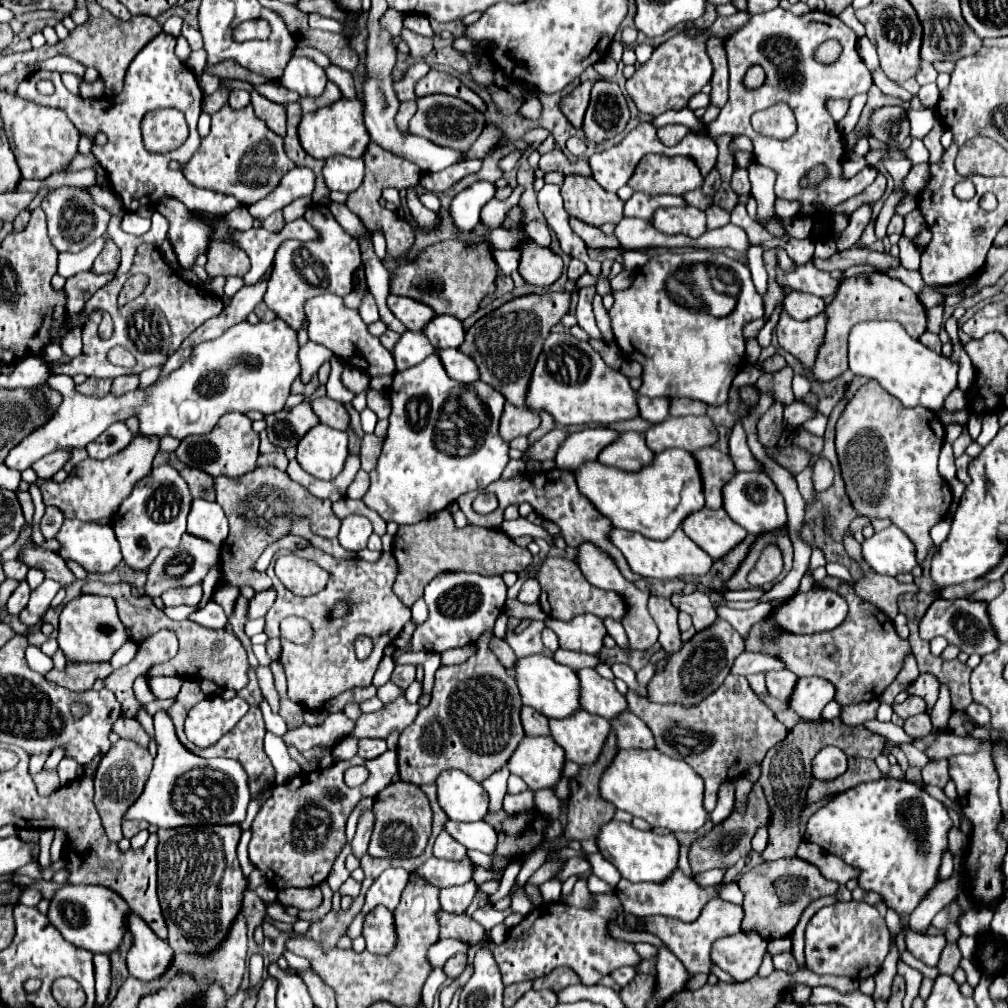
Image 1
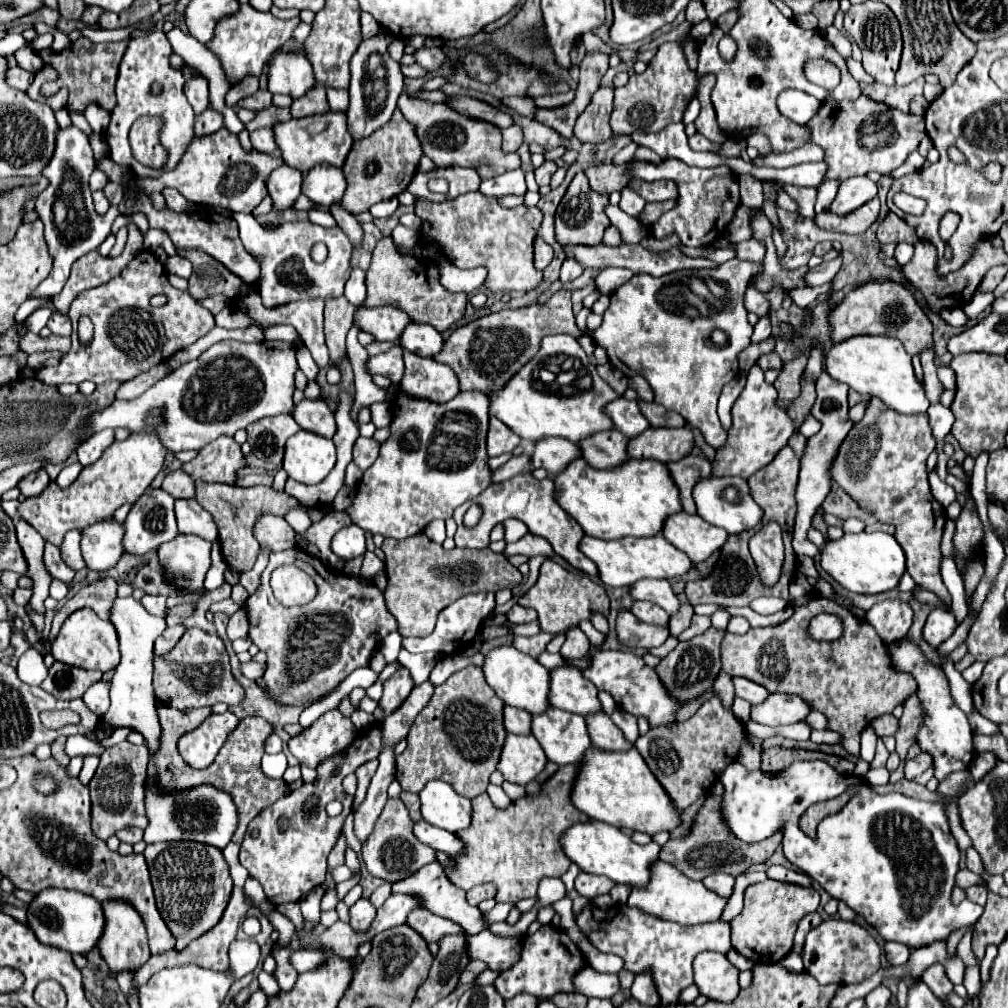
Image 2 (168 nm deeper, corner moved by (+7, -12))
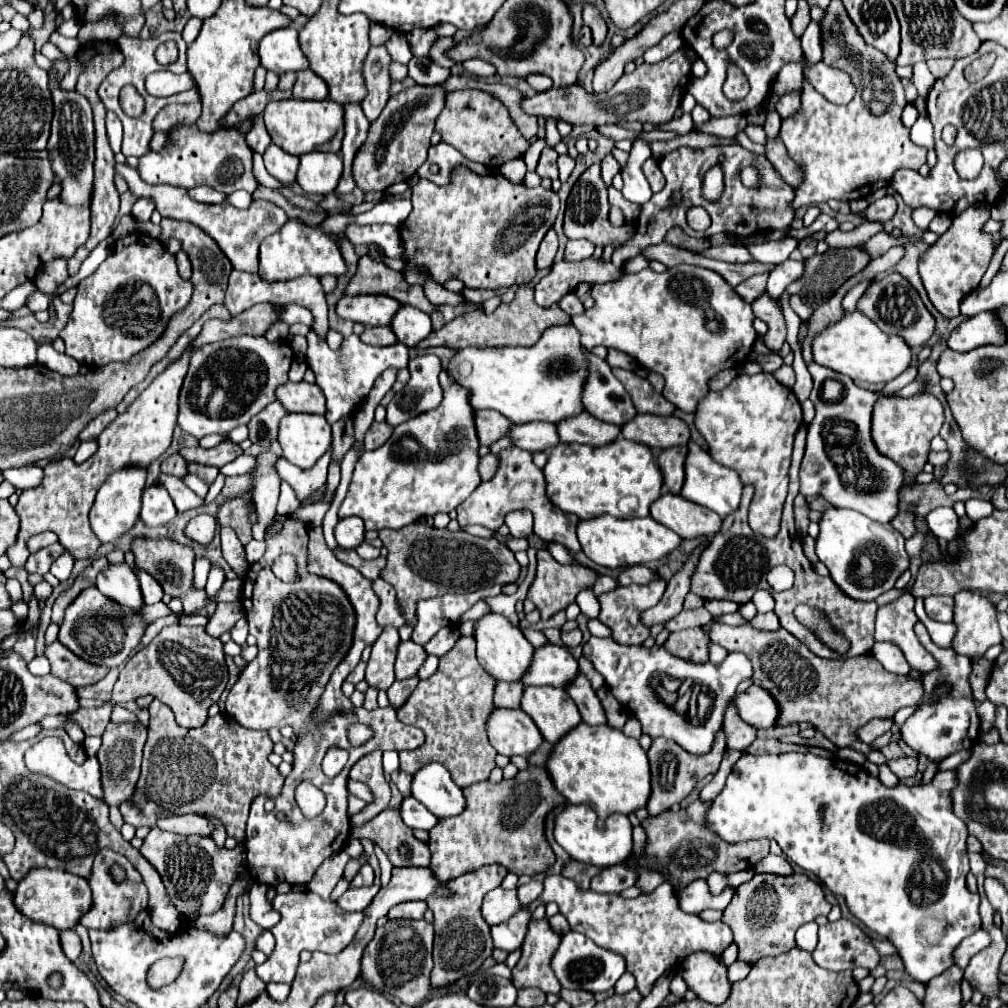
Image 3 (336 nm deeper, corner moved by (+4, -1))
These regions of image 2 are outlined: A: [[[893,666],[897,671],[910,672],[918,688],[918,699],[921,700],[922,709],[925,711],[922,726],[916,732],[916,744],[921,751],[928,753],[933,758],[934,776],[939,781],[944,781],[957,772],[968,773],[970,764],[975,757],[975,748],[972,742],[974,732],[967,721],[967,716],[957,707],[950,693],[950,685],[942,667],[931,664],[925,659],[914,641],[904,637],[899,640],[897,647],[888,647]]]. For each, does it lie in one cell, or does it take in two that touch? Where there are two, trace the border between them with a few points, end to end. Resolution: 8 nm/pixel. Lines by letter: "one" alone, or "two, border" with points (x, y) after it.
A: one

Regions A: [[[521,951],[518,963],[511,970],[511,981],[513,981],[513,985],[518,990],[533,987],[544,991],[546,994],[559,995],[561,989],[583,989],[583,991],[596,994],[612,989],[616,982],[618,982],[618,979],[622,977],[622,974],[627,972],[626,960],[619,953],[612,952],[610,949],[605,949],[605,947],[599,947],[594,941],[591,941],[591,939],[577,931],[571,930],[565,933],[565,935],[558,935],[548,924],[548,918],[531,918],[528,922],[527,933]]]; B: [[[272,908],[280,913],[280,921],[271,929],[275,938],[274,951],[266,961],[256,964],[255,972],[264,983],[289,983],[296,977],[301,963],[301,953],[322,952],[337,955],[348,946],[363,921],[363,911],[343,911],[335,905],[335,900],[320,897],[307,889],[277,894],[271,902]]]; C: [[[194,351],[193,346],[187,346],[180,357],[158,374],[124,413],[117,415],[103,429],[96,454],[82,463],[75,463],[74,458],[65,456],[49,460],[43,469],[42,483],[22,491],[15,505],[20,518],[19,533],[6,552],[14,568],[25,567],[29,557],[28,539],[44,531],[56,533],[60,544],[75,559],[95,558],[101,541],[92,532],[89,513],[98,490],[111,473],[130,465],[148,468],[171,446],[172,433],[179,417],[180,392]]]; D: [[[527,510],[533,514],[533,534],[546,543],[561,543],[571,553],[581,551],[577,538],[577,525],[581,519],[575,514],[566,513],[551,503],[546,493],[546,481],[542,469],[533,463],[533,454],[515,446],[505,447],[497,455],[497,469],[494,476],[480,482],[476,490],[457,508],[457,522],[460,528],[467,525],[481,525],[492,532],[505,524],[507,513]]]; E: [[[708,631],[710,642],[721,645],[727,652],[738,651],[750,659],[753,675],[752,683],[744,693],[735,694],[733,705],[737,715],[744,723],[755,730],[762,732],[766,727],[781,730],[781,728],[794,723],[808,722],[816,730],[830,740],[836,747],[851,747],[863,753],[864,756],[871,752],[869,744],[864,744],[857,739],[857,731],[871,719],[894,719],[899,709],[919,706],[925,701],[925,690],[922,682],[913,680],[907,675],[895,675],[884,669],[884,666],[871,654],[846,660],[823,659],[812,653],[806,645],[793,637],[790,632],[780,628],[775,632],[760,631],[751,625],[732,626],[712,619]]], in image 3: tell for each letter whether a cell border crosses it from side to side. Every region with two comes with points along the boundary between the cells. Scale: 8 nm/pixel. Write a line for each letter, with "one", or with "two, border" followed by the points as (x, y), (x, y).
A: two, border (561, 936), (559, 943), (551, 954), (550, 968), (563, 988)
B: one
C: one
D: one
E: two, border (753, 685), (758, 684), (774, 698), (778, 706), (778, 716), (774, 722), (775, 726)

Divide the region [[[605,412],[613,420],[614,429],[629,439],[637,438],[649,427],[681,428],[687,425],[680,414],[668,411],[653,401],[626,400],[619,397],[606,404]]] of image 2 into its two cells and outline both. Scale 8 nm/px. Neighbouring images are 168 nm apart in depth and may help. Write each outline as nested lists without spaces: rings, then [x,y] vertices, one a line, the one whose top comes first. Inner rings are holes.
[[[619,397],[606,404],[605,412],[613,420],[614,429],[629,439],[637,438],[650,427],[649,421],[642,416],[638,399],[626,400]]]
[[[638,401],[642,416],[652,428],[681,428],[687,425],[685,418],[677,412],[668,411],[656,402]]]

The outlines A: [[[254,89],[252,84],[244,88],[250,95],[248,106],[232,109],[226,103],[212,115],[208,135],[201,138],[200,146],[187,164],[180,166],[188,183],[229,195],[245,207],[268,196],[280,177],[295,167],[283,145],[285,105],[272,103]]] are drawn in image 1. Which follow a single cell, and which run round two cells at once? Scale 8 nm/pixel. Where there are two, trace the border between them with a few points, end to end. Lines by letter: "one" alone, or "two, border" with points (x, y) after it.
A: two, border (250, 105), (253, 107), (253, 112), (265, 125), (273, 133), (282, 137)

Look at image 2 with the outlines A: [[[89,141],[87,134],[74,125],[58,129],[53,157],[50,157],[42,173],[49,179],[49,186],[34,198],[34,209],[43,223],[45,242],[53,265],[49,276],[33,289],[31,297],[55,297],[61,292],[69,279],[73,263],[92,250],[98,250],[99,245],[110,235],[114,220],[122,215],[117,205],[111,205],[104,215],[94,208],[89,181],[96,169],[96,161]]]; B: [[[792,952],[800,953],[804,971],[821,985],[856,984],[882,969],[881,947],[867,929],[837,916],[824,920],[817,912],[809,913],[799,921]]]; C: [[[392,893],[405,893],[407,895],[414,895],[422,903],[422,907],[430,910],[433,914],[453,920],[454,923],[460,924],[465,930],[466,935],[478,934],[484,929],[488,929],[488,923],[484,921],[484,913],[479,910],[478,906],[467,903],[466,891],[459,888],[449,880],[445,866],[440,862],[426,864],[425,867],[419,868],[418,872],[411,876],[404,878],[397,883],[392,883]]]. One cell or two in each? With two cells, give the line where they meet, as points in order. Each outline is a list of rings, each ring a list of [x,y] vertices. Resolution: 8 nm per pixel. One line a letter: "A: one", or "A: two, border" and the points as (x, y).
A: one
B: two, border (823, 919), (806, 934), (800, 953)
C: one

